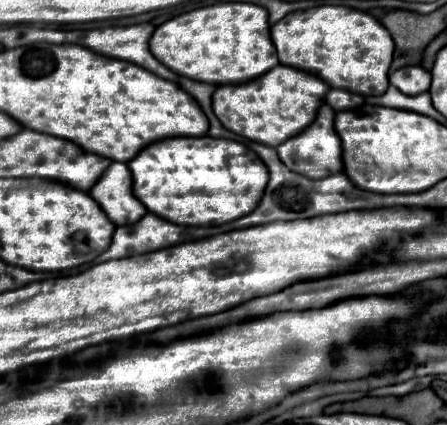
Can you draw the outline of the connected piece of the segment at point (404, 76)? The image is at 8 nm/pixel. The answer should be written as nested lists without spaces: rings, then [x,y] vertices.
[[[405,66],[389,76],[391,84],[405,94],[423,94],[431,86],[431,74],[421,66]]]

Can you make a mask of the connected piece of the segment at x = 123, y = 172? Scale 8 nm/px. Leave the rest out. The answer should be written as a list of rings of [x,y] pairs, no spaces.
[[[113,162],[89,194],[117,226],[133,224],[147,214],[145,206],[133,194],[133,178],[129,168],[121,162]]]

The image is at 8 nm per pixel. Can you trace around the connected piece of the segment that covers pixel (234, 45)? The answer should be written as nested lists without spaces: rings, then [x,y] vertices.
[[[225,2],[179,14],[161,24],[149,42],[153,56],[175,74],[207,84],[241,84],[279,64],[269,36],[267,10],[247,2]]]

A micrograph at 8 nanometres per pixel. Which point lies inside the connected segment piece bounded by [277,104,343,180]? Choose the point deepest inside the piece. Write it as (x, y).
(316, 153)

